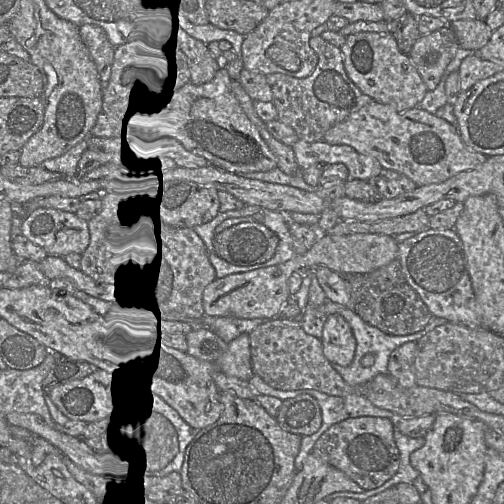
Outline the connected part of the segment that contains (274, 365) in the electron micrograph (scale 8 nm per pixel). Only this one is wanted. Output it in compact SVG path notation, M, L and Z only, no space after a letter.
M270 319L249 334L249 344L253 373L275 389L314 389L341 397L360 392L348 385L333 368L323 354L321 340L307 334L297 320Z

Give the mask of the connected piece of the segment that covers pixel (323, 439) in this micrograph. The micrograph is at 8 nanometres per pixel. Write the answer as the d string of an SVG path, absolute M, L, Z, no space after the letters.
M363 416L332 425L315 443L312 453L325 463L344 472L364 490L382 486L400 466L400 452L394 439L394 421Z

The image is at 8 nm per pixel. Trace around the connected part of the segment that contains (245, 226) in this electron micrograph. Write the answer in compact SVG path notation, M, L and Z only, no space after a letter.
M245 222L226 228L213 238L215 253L230 264L248 266L273 257L278 236L260 222Z

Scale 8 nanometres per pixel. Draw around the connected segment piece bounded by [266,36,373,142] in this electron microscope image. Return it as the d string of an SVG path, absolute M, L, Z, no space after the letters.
M320 36L311 37L309 45L318 56L318 63L308 77L295 78L272 73L267 75L266 79L272 90L272 103L278 113L277 119L292 127L299 139L306 142L321 142L332 126L370 104L373 99L363 93L348 77L339 47Z

